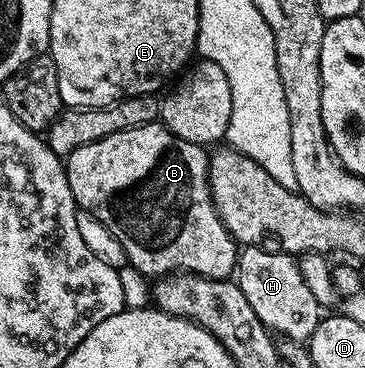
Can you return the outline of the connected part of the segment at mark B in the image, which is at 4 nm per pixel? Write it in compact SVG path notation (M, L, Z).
M156 122L130 128L129 130L121 130L117 134L109 134L109 138L89 142L89 146L81 146L66 157L65 167L76 205L82 211L88 212L94 220L101 222L105 226L105 230L109 230L109 234L113 234L113 238L117 238L117 242L121 242L130 267L136 268L137 271L148 278L169 276L173 272L196 272L197 275L205 278L226 280L237 268L237 242L225 230L225 226L215 209L215 204L211 201L211 187L207 181L208 159L209 152L206 147L179 138L177 134L171 133L162 122Z

